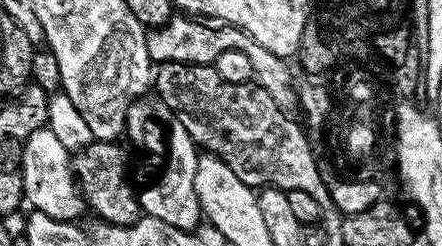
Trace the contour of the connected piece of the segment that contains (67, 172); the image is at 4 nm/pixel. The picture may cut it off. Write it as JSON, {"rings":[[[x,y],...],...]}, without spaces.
{"rings":[[[36,129],[26,139],[22,155],[22,185],[24,201],[32,204],[31,208],[38,213],[45,213],[59,221],[76,221],[80,212],[85,212],[84,194],[76,184],[74,161],[70,151],[58,143],[54,131]]]}

